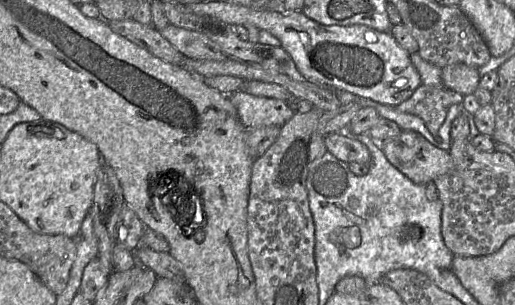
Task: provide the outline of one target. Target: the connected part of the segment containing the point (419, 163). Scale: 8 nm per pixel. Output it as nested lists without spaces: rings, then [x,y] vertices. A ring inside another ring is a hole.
[[[411,130],[402,132],[381,143],[387,160],[402,174],[416,184],[426,185],[453,167],[449,151],[431,144],[420,133]]]

